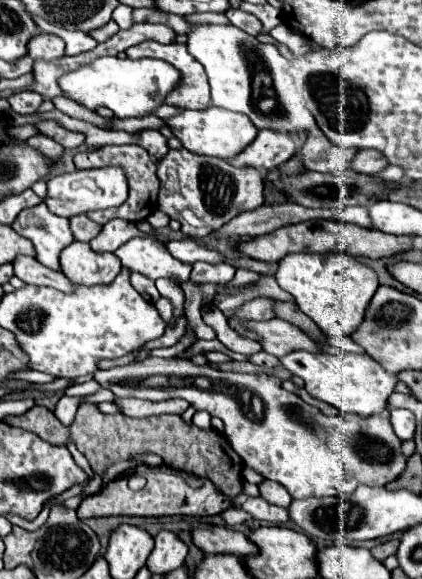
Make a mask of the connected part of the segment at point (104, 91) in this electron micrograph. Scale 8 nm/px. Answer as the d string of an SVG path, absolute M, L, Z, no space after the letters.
M104 56L80 66L78 70L62 74L58 86L64 98L84 106L86 110L96 112L98 108L106 107L113 111L115 117L124 119L142 118L152 114L152 110L162 106L160 102L178 84L178 80L180 72L164 60L154 58L130 60L130 58Z

